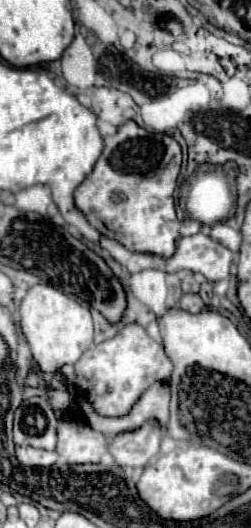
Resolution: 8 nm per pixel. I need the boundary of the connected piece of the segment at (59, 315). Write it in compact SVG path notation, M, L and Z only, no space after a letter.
M36 284L28 290L20 306L20 326L30 344L32 356L42 374L52 374L66 364L74 364L92 346L94 328L90 310L50 284Z

